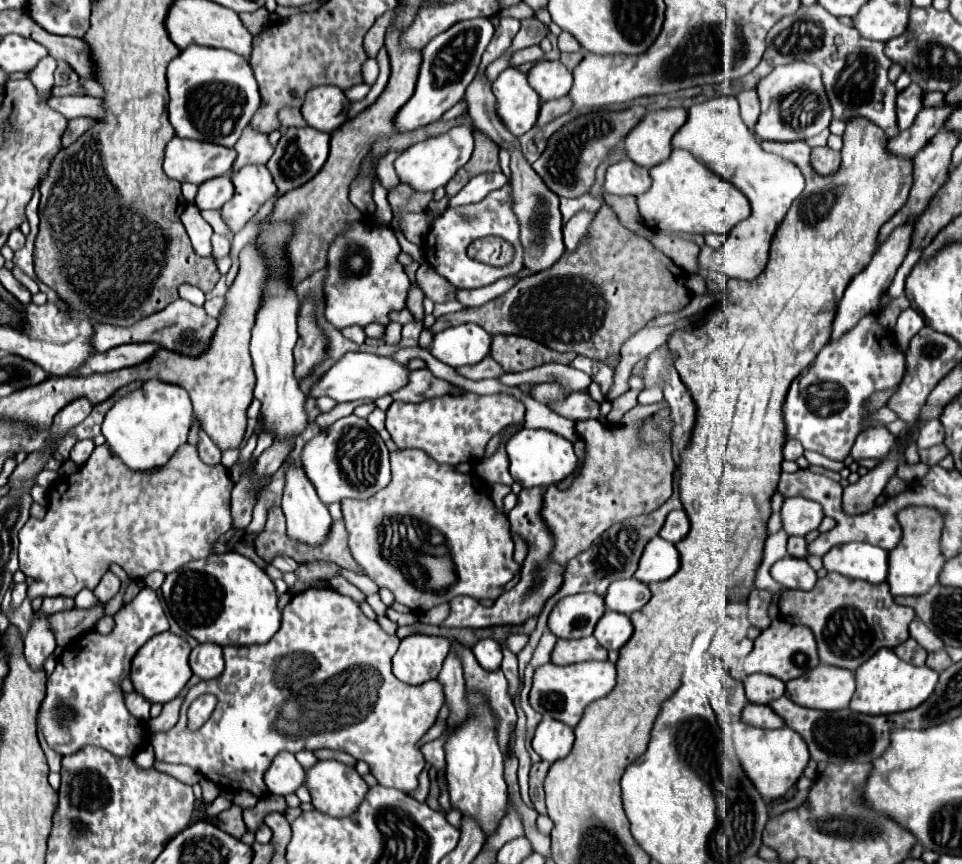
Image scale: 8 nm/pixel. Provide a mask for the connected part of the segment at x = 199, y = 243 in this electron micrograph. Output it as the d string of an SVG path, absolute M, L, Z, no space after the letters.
M189 204L182 214L182 222L186 226L186 232L192 240L194 252L200 256L210 256L210 238L212 238L212 226L200 216L200 210L195 204Z

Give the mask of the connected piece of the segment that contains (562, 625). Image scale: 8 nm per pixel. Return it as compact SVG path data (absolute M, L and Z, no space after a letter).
M574 594L562 598L548 618L548 628L556 638L584 638L590 636L606 612L602 596Z

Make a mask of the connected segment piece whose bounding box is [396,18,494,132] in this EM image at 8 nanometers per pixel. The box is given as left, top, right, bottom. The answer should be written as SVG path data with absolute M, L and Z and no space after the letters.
M472 18L456 22L452 28L440 32L440 36L434 36L426 48L424 48L424 60L416 84L414 96L404 104L396 116L396 130L406 132L414 130L418 126L426 126L430 122L440 120L440 116L450 110L454 104L458 104L464 96L464 90L474 80L476 68L480 64L480 58L490 44L494 36L494 28L488 18Z

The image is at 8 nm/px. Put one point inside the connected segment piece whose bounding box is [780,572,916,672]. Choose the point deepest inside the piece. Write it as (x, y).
(843, 613)

